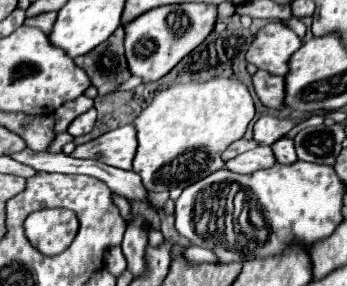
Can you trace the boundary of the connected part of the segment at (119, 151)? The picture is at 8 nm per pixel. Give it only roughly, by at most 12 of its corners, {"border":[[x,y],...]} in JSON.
{"border":[[132,124],[76,146],[74,158],[92,158],[132,170],[136,128]]}

